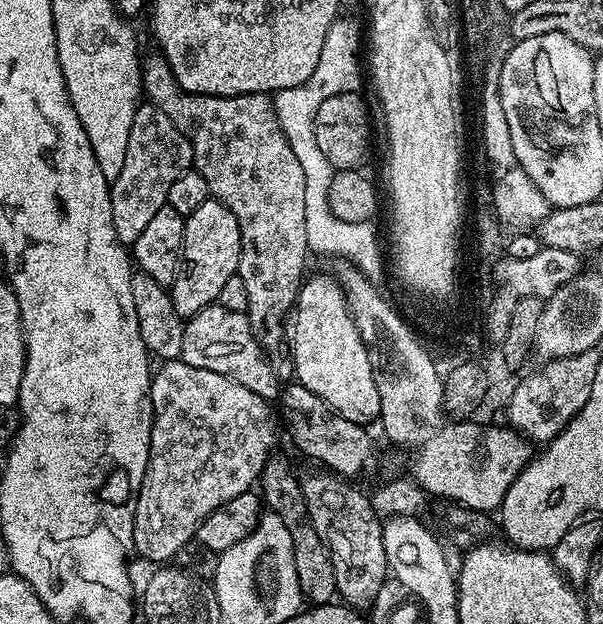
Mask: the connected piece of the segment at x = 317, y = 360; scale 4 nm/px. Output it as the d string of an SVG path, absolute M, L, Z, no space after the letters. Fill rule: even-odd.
M308 278L303 286L299 288L299 301L297 310L293 315L293 354L295 357L295 379L302 387L309 389L313 393L317 393L317 397L321 397L321 401L325 401L337 413L341 413L341 417L349 417L349 421L360 423L362 425L369 424L372 421L378 420L379 410L381 409L381 397L377 393L377 381L375 380L375 366L371 364L371 353L367 349L367 345L363 340L362 333L359 331L358 324L355 323L355 316L352 315L350 307L347 306L347 294L343 292L343 287L338 281L338 278L331 279L311 279Z

